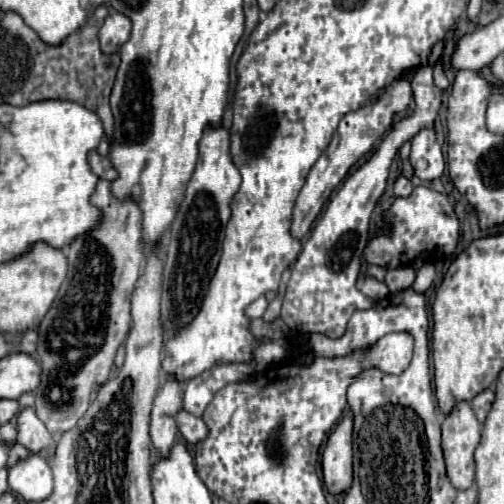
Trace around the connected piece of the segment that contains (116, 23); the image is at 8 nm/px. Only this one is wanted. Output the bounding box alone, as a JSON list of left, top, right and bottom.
[99,13,131,55]

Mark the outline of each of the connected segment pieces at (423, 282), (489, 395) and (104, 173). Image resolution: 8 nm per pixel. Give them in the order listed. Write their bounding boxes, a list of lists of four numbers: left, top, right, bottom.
[[413,263,435,293],[471,389,495,423],[89,151,117,181]]

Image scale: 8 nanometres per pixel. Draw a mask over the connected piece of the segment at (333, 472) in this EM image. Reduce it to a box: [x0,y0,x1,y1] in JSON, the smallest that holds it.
[321,417,353,493]

